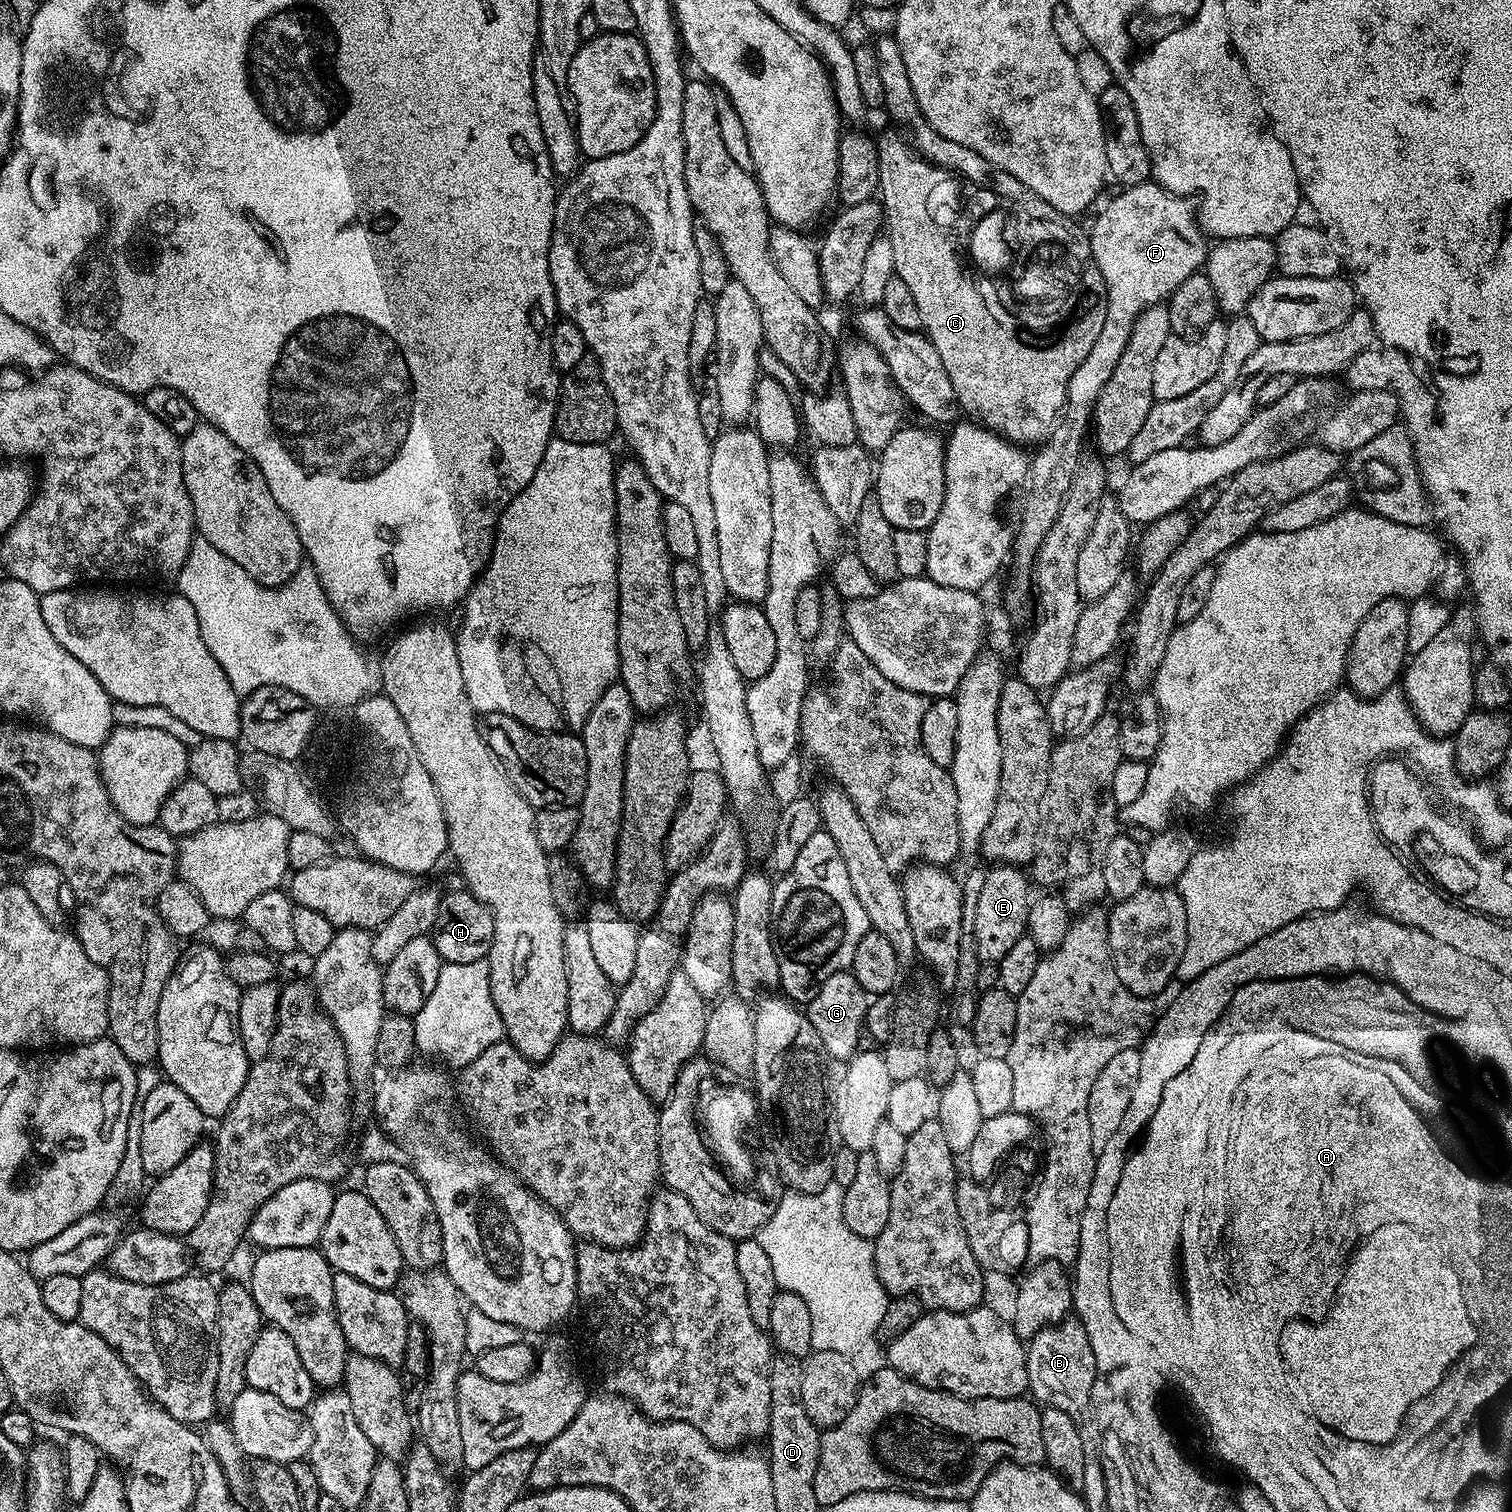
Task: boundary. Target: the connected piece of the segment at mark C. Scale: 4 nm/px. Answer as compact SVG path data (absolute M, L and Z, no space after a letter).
M884 132L876 140L878 152L878 178L880 179L879 203L884 210L883 227L890 246L894 250L894 275L906 282L914 303L918 306L918 314L922 318L922 331L928 341L938 350L938 358L942 358L942 366L946 366L946 374L950 374L951 385L957 394L959 411L975 423L1006 437L1010 443L1021 446L1039 446L1056 425L1060 411L1066 402L1066 386L1070 382L1074 370L1082 366L1086 354L1094 347L1098 334L1102 334L1102 326L1106 323L1106 282L1098 269L1091 270L1085 277L1089 297L1084 301L1085 309L1082 322L1073 325L1068 335L1060 340L1052 350L1036 352L1026 350L1016 340L1016 332L1012 332L1012 320L1008 316L984 316L982 298L970 286L966 274L974 271L968 258L966 242L973 235L972 227L976 220L988 216L998 205L998 197L989 188L979 184L971 184L961 180L954 172L947 172L925 160L907 139L904 140L896 132Z

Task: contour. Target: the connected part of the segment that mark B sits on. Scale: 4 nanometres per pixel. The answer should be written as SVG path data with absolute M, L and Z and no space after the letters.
M1065 1318L1053 1327L1043 1328L1039 1334L1027 1341L1026 1351L1028 1392L1041 1405L1063 1410L1070 1414L1070 1418L1074 1418L1080 1429L1087 1429L1087 1424L1093 1419L1092 1387L1098 1375L1098 1361L1088 1345L1084 1325L1075 1318Z

